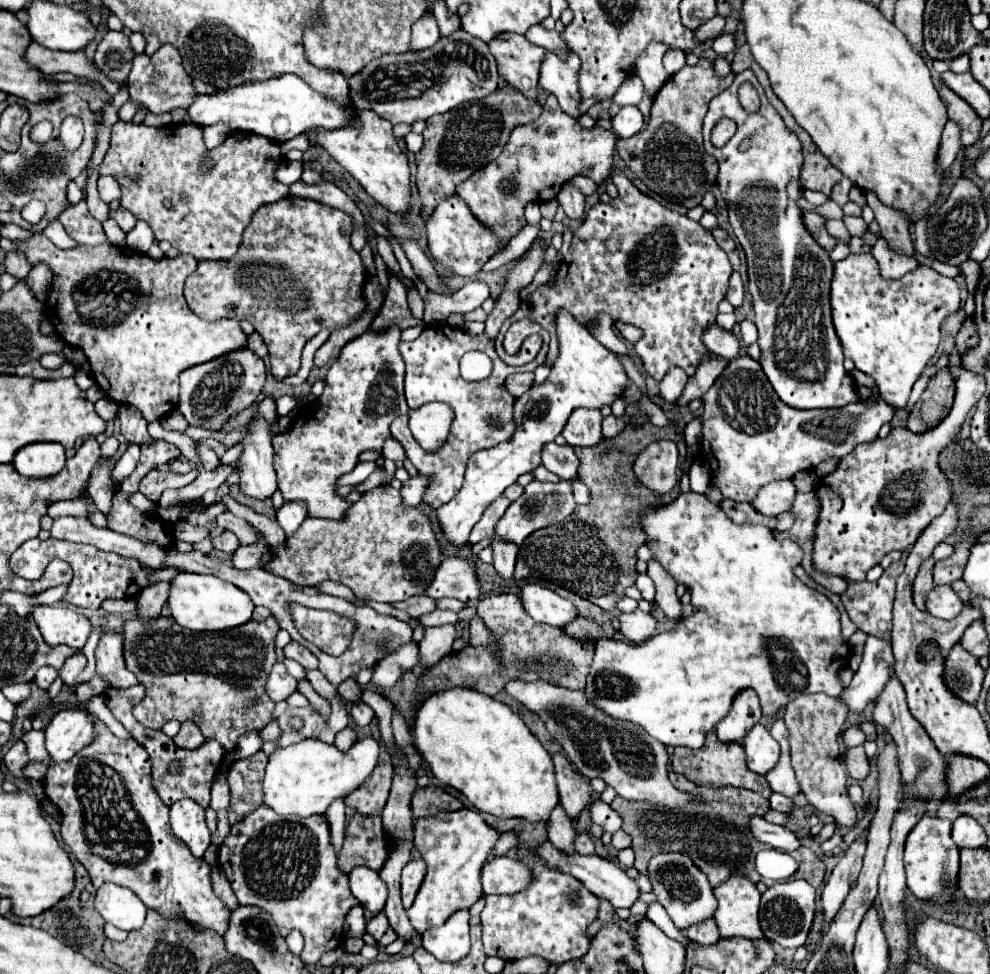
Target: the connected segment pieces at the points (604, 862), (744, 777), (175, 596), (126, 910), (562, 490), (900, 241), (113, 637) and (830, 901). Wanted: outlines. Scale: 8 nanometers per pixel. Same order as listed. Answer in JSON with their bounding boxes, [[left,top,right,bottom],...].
[[538,841,640,907],[672,731,772,797],[168,573,254,631],[94,883,146,931],[496,481,576,543],[866,193,914,253],[96,631,138,689],[822,835,866,931]]

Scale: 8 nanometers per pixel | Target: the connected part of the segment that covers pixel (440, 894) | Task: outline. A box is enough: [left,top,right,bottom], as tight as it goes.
[408,807,500,933]

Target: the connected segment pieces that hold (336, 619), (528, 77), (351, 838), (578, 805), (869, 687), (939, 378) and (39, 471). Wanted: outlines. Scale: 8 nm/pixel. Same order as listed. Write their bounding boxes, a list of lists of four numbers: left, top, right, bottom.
[[292,605,354,655],[488,33,546,99],[338,813,388,873],[552,753,592,819],[840,635,896,713],[908,367,954,433],[14,443,66,477]]

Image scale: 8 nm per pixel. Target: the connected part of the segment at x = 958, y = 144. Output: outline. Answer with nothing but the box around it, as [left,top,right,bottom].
[938,121,962,169]

